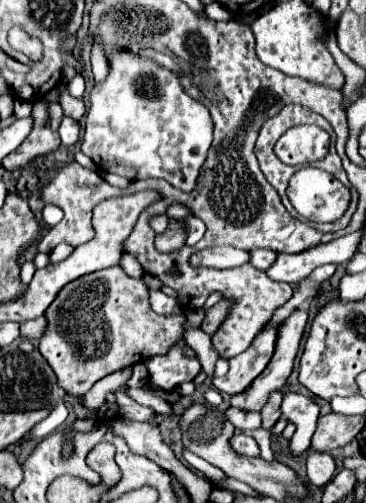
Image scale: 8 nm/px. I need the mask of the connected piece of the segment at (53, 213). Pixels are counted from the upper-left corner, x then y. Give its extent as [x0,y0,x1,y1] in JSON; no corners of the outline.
[41,205,63,229]

